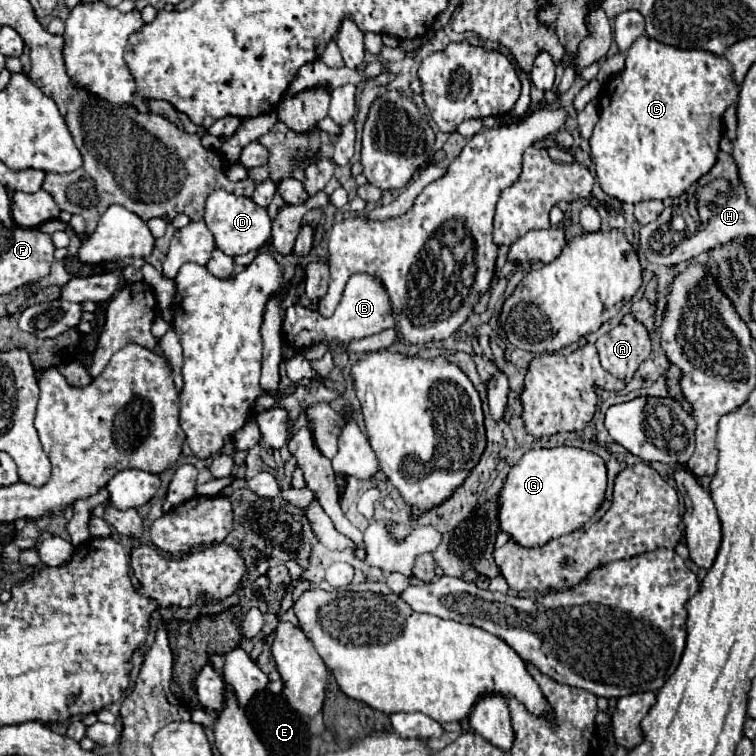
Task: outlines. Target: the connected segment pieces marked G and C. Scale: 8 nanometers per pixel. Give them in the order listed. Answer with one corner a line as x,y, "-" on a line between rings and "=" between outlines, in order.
567,445
555,449
531,449
511,467
499,493
499,527
523,547
541,547
551,539
581,529
605,501
605,489
607,467
599,455
=
641,35
633,45
631,49
627,51
627,61
625,61
625,67
621,73
617,73
615,77
611,77
603,89
601,89
601,95
599,95
599,109
601,109
601,117
593,129
593,135
589,139
591,143
591,157
593,157
593,163
597,167
597,179
603,187
603,191
619,201
625,201
625,203
639,203
639,201
647,201
647,199
667,199
667,197
679,197
687,191
687,187
691,183
695,183
703,173
707,173
711,169
711,165
715,165
715,153
719,151
719,141
721,141
721,129
723,129
723,113
725,109
737,99
739,95
739,87
733,83
731,79
731,65
727,65
725,57
715,57
707,51
699,51
699,49
691,49
691,51
685,51
685,49
675,49
675,47
667,47
659,41
653,41
645,35

